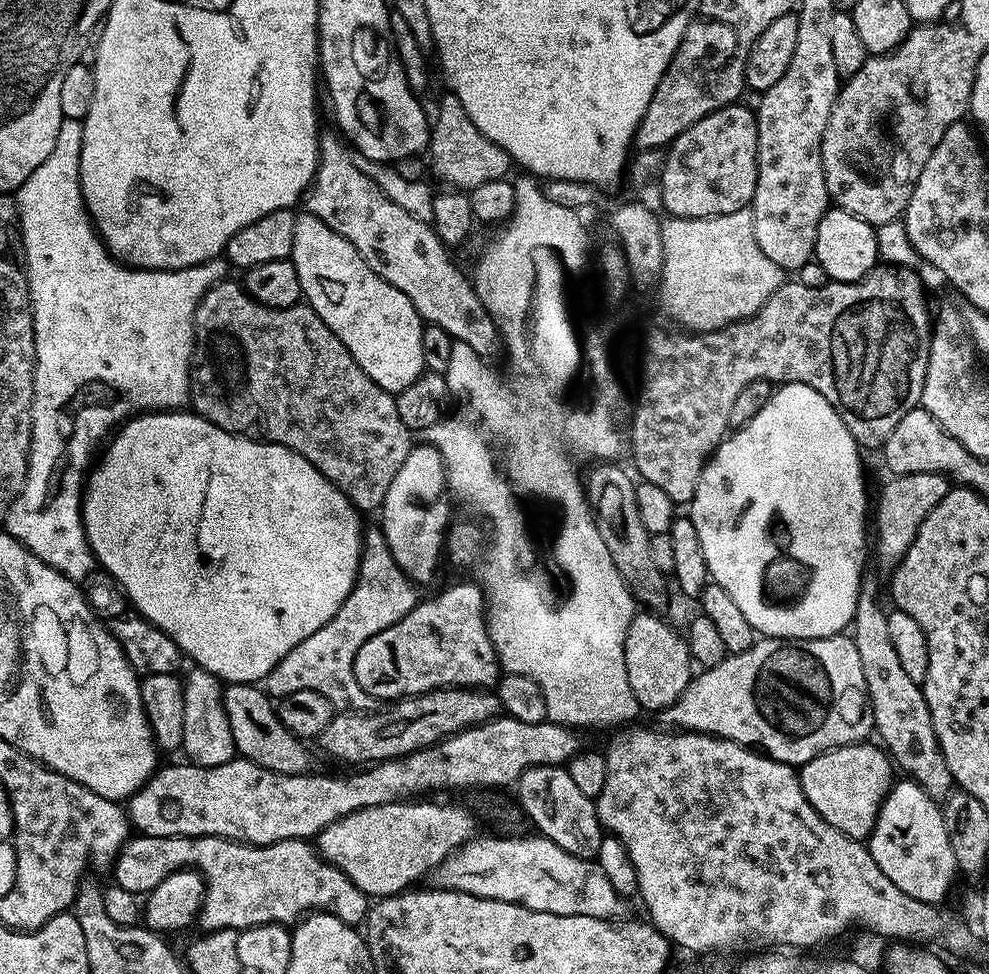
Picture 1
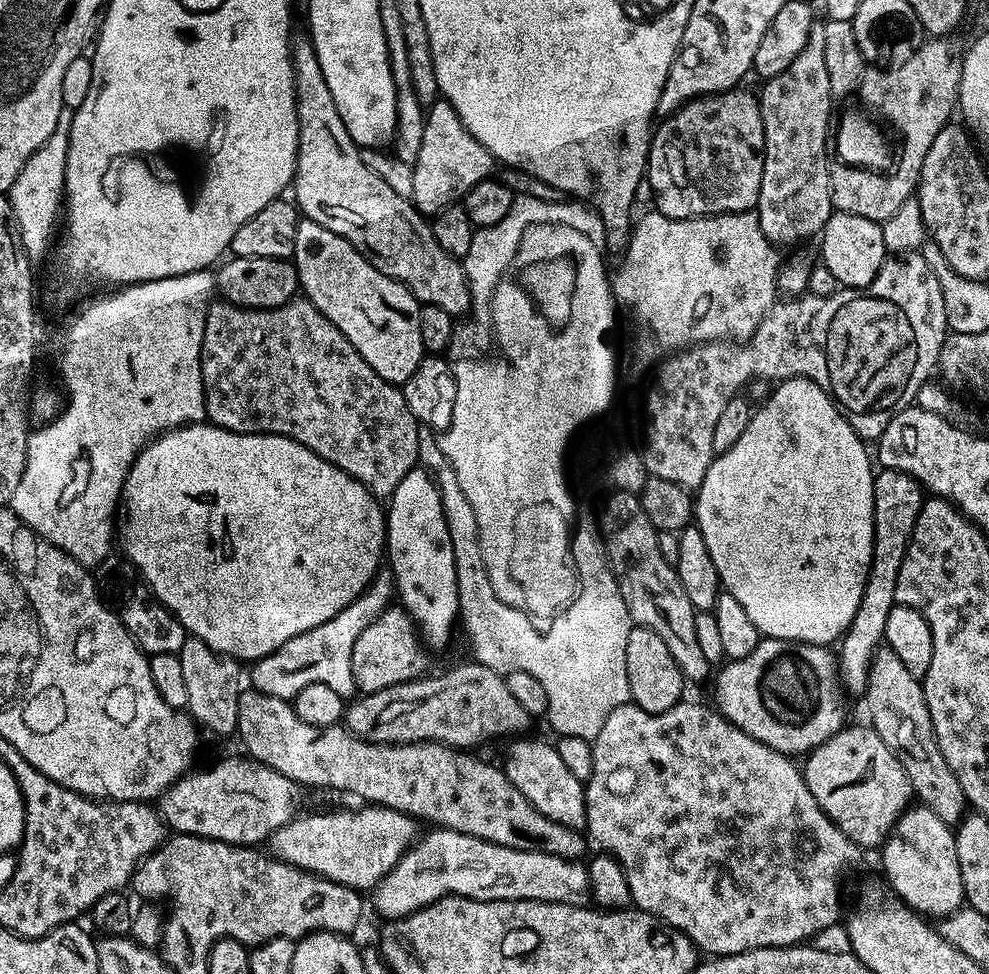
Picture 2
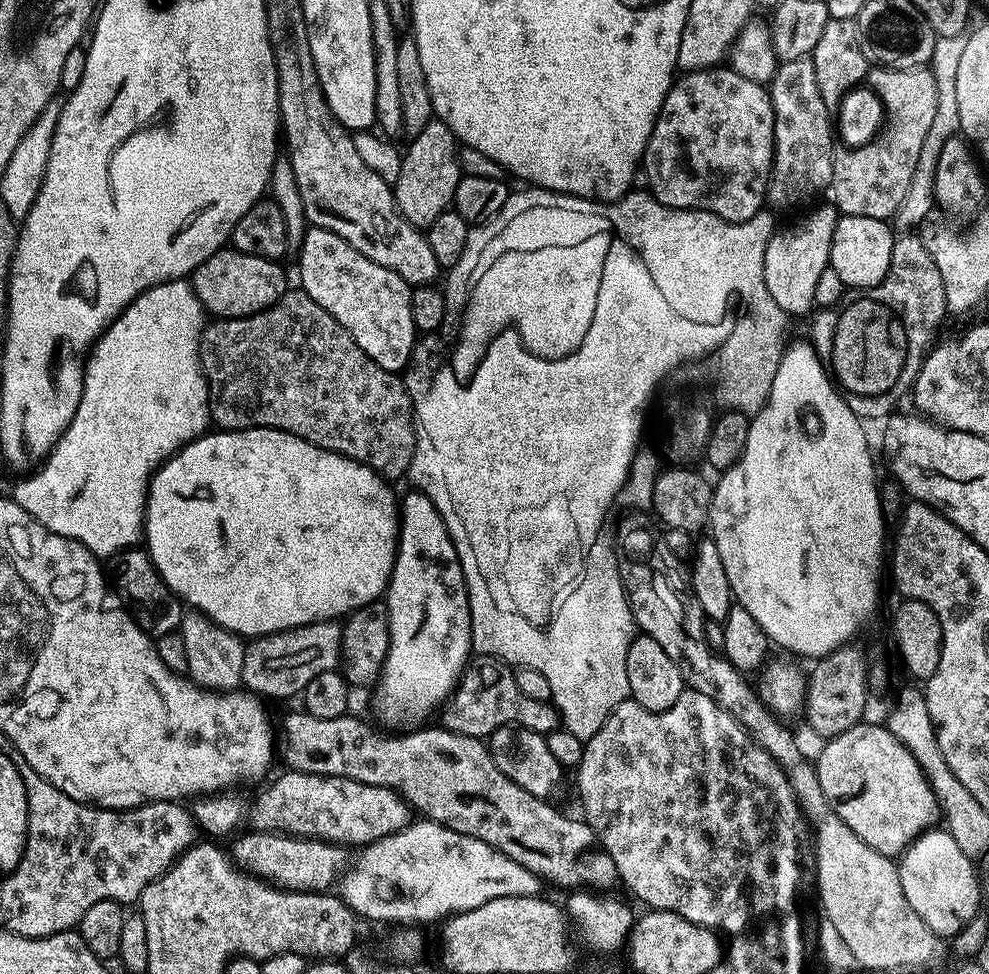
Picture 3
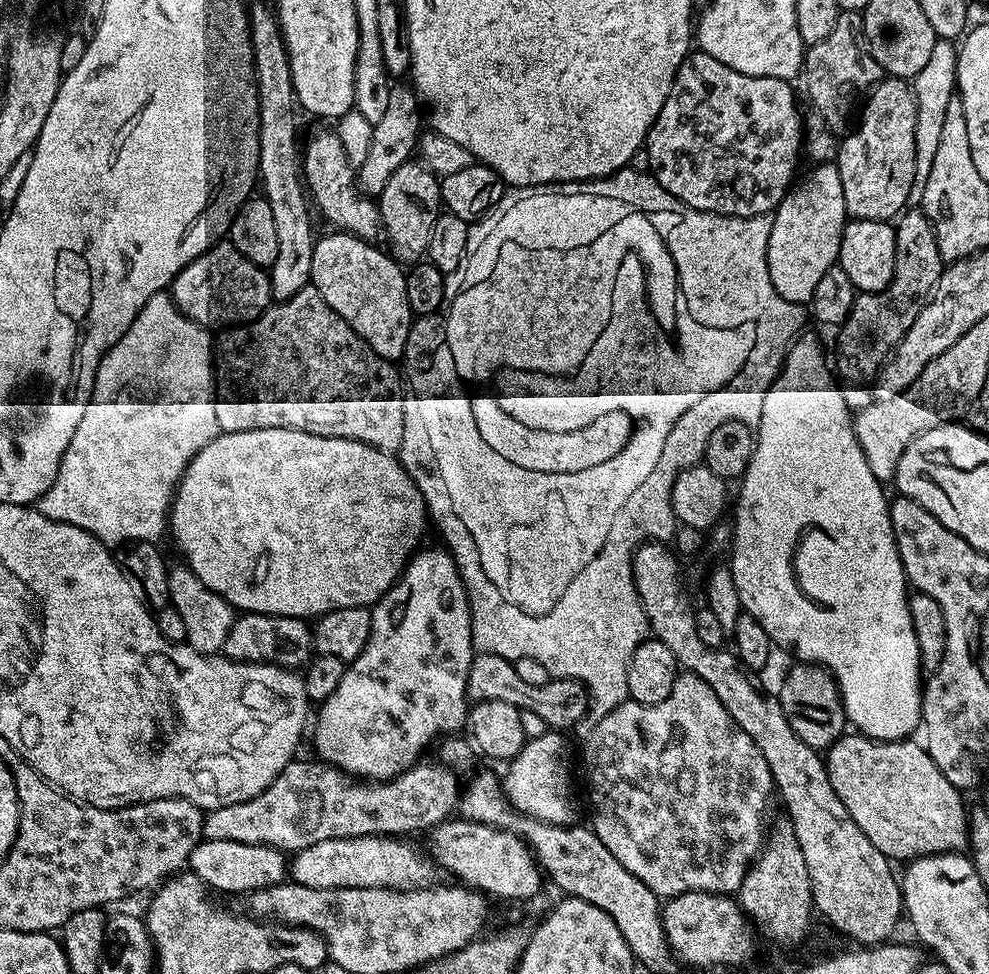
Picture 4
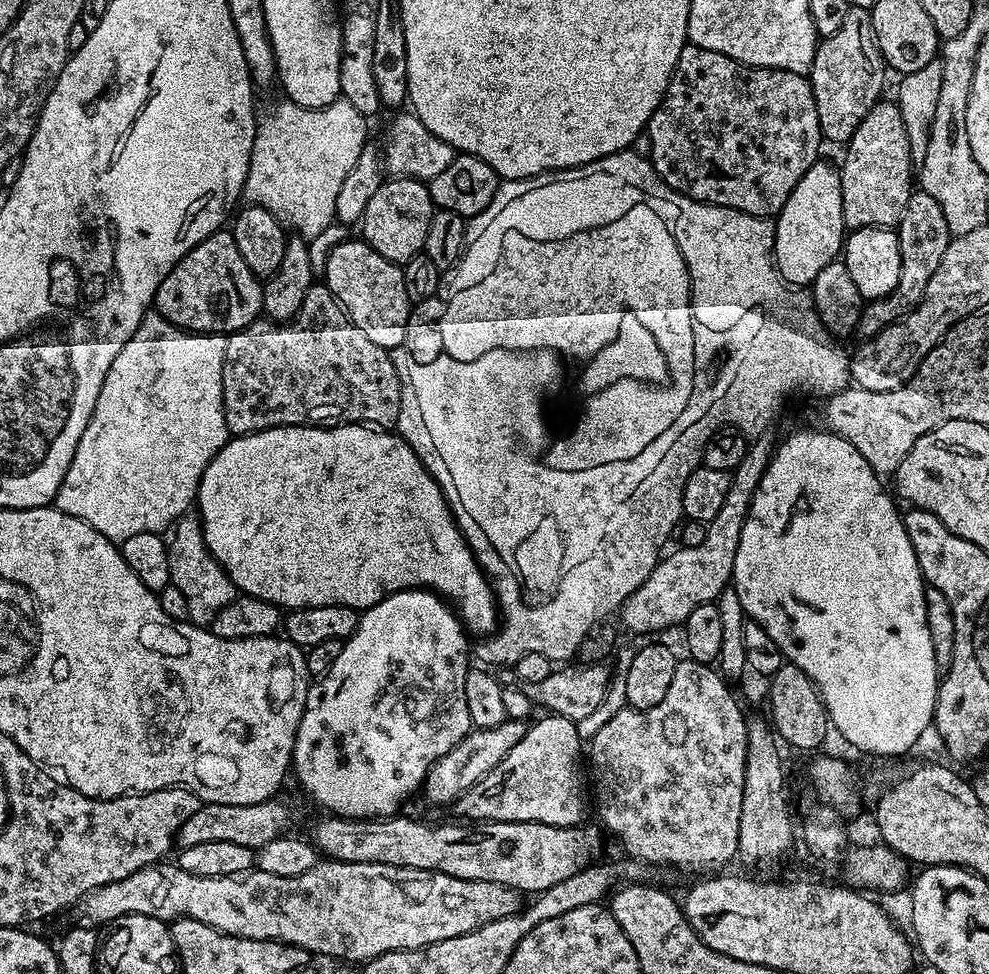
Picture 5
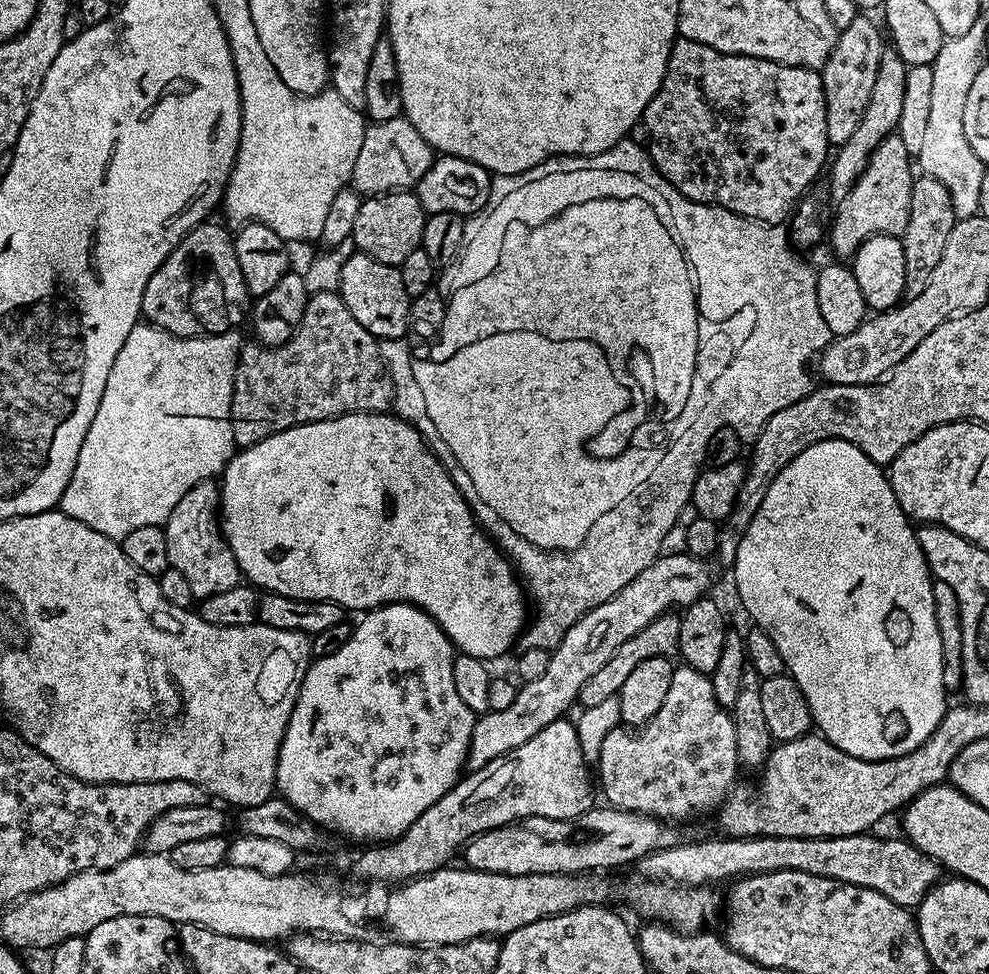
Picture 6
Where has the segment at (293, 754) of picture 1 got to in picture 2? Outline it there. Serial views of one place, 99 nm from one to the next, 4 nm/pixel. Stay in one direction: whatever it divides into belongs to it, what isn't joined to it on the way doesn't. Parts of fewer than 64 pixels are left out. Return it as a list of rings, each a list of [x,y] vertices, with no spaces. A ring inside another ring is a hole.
[[[255,690],[240,693],[236,732],[244,743],[243,751],[251,759],[278,770],[278,774],[309,789],[337,788],[340,792],[361,796],[364,799],[361,801],[369,805],[393,808],[417,821],[429,820],[429,825],[437,828],[449,828],[474,838],[482,838],[486,842],[494,842],[498,846],[510,846],[514,850],[545,852],[563,860],[574,861],[579,861],[584,852],[586,836],[583,831],[567,828],[546,818],[546,814],[539,812],[522,794],[522,790],[510,782],[503,767],[496,765],[495,768],[472,756],[476,754],[471,751],[450,748],[447,744],[371,744],[343,726],[310,726],[310,722],[302,722],[302,718],[298,718],[289,701]]]

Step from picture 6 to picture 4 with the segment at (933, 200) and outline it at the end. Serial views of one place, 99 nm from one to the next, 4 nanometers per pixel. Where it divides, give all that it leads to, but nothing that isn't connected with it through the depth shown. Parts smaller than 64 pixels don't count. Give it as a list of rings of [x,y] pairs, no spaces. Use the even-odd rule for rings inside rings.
[[[916,206],[909,207],[907,210],[900,213],[898,219],[894,224],[896,230],[896,241],[894,242],[894,274],[892,275],[892,281],[885,286],[881,292],[860,292],[857,295],[854,306],[850,310],[850,314],[844,320],[844,323],[839,325],[838,331],[840,332],[836,336],[836,364],[834,360],[834,368],[844,382],[872,382],[875,381],[879,371],[884,366],[885,360],[896,351],[897,344],[900,343],[901,338],[906,334],[906,330],[910,330],[910,326],[914,326],[914,318],[918,318],[920,309],[924,307],[924,301],[928,299],[932,294],[933,288],[935,288],[940,273],[944,271],[946,267],[946,261],[940,256],[940,251],[938,250],[938,242],[934,238],[934,230],[932,229],[932,223],[926,218],[926,214]]]

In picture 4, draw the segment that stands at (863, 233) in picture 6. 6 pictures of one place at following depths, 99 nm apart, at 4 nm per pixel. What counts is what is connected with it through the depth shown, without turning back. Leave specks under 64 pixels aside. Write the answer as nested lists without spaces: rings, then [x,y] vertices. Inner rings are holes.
[[[881,79],[880,83],[867,93],[858,112],[860,125],[856,129],[853,127],[839,141],[834,161],[842,178],[845,210],[851,219],[891,221],[905,211],[915,172],[915,114],[915,95],[907,79]]]

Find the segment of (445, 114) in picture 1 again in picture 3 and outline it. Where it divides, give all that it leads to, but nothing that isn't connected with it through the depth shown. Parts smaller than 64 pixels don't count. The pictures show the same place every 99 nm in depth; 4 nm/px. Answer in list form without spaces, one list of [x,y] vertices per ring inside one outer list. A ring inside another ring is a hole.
[[[433,118],[426,127],[415,133],[408,153],[400,161],[400,177],[394,182],[396,209],[414,227],[427,230],[438,218],[438,214],[449,211],[456,198],[456,187],[462,175],[457,160],[458,141],[456,135],[440,120]]]

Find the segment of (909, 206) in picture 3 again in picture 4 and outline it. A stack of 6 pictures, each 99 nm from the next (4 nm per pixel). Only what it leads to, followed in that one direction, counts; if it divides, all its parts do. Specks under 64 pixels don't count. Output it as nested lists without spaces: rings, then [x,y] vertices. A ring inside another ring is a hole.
[[[937,39],[930,61],[912,78],[910,87],[915,95],[915,172],[913,185],[910,188],[908,204],[918,206],[925,193],[926,181],[930,176],[934,157],[938,151],[938,141],[942,138],[942,126],[946,123],[946,109],[950,106],[950,98],[957,95],[956,90],[956,57],[958,48],[953,41]]]

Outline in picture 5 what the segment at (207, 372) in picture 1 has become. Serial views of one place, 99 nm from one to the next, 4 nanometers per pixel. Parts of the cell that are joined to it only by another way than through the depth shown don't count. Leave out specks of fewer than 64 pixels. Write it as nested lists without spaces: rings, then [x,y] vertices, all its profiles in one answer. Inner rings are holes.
[[[313,282],[293,320],[273,322],[261,318],[227,337],[222,362],[222,402],[226,426],[229,433],[237,437],[293,426],[367,424],[388,430],[395,425],[400,413],[402,394],[389,349],[370,342],[370,338],[354,326],[327,284]]]

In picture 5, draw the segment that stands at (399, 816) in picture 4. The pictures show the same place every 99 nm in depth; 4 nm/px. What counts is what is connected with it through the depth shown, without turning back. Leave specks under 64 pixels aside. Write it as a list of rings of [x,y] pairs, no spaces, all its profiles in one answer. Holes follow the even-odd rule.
[[[507,719],[493,728],[477,728],[468,732],[458,746],[442,754],[442,758],[430,766],[422,785],[422,796],[432,804],[455,805],[456,799],[466,794],[474,782],[482,782],[482,778],[486,778],[486,774],[490,774],[490,770],[494,770],[494,766],[498,766],[514,746],[518,746],[518,742],[522,742],[525,727],[525,721]],[[280,798],[246,806],[201,803],[198,814],[182,822],[174,844],[177,849],[181,849],[186,846],[198,846],[201,842],[234,842],[237,846],[259,850],[279,836],[285,835],[289,831],[288,823],[291,820],[292,812]]]

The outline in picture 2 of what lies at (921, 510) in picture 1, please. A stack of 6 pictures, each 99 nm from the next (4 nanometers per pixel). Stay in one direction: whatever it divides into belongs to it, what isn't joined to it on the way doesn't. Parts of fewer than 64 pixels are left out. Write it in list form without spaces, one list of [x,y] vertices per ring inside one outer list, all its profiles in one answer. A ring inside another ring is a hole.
[[[880,468],[873,475],[872,485],[874,486],[874,542],[872,561],[868,567],[868,581],[862,590],[862,598],[852,619],[852,625],[848,627],[848,631],[844,633],[838,644],[840,682],[849,697],[863,697],[867,693],[868,671],[874,654],[877,648],[881,647],[884,639],[886,617],[897,604],[898,570],[902,570],[902,558],[906,558],[908,543],[914,534],[918,514],[926,499],[926,492],[921,484],[902,470]]]

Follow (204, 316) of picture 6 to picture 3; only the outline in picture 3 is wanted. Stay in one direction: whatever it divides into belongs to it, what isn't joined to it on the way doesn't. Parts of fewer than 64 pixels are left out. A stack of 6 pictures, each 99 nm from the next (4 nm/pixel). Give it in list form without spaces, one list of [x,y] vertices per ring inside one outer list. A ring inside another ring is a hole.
[[[225,246],[192,271],[190,283],[209,317],[233,320],[264,312],[289,291],[290,284],[280,266],[275,260],[242,254],[236,248]]]

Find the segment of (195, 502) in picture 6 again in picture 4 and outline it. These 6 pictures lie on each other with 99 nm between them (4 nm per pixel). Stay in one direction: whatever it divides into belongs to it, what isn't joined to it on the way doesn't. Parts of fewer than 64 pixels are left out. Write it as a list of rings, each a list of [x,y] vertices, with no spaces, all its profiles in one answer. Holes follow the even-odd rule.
[[[186,566],[179,567],[169,567],[168,599],[171,606],[155,613],[158,630],[171,644],[183,644],[186,641],[191,648],[199,652],[219,653],[224,647],[230,626],[236,620],[237,609],[226,603],[218,594],[211,592],[202,582],[202,578],[194,574],[194,570]]]

